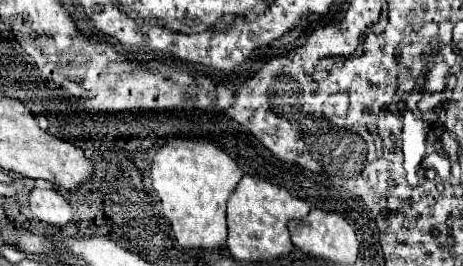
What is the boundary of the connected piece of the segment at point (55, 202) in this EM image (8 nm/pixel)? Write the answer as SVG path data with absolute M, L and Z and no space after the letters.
M33 189L31 197L31 211L39 221L63 227L73 219L71 205L67 203L65 197L61 197L57 191L51 189Z

